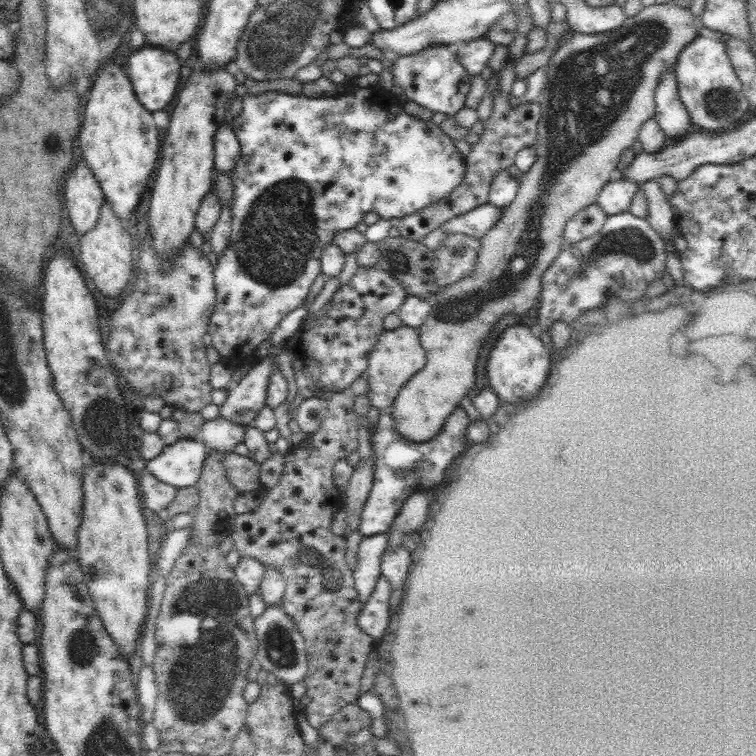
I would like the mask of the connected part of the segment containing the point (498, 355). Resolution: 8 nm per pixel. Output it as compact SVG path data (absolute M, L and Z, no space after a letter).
M516 323L506 328L488 357L488 380L499 400L522 404L526 398L534 398L551 375L554 363L553 352L546 348L535 328Z

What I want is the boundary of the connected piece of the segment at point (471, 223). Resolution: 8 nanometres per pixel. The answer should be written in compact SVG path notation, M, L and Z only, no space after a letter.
M490 202L481 204L466 214L451 218L444 228L449 234L461 233L470 237L482 239L502 218L502 207Z

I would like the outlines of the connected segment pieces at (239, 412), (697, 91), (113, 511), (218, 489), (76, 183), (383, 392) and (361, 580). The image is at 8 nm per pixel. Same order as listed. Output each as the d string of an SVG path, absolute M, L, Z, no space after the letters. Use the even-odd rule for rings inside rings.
M268 356L263 359L238 384L228 388L226 401L220 405L219 418L244 426L254 424L259 410L267 405L271 361Z
M702 36L684 47L675 66L678 93L692 123L706 130L730 130L740 124L750 109L749 100L742 92L742 83L726 53L726 42L716 36ZM736 124L736 126L734 126Z
M118 460L95 461L88 472L84 472L82 523L78 527L76 554L94 607L128 662L146 620L150 606L146 596L154 575L148 554L146 521L140 508L140 486L134 476Z
M209 450L204 466L195 484L199 490L199 504L195 507L193 512L193 523L189 526L190 531L189 540L194 540L198 546L219 546L230 537L233 531L234 520L237 514L234 510L234 501L239 496L240 492L230 483L224 468L224 455L226 452L220 450Z
M83 158L76 160L72 170L66 174L62 199L80 237L96 227L105 198L100 182Z
M402 325L394 330L384 330L378 337L376 345L370 353L368 367L365 373L368 378L365 395L370 399L371 406L390 410L400 392L400 389L426 365L427 358L419 340L417 328Z
M388 531L364 536L357 552L357 566L353 572L354 586L362 604L368 601L378 577L381 575L381 558L388 548Z

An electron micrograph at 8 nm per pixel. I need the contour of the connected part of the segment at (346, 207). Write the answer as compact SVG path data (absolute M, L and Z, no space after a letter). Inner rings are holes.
M379 84L367 87L353 85L349 91L330 98L308 98L303 94L294 96L292 93L283 93L278 90L264 92L260 95L243 92L242 112L238 116L229 118L241 148L240 160L232 172L232 183L234 183L232 204L230 205L232 233L223 254L218 258L216 268L213 268L217 300L207 328L207 333L212 337L212 346L219 352L220 361L224 365L233 367L238 360L255 354L258 345L263 340L270 339L270 334L278 328L282 318L286 314L290 314L292 310L302 307L314 280L321 273L320 258L323 249L333 243L338 232L355 228L364 220L366 212L374 211L381 218L390 220L394 217L405 217L420 212L438 199L450 196L450 193L462 183L464 173L466 173L466 158L456 148L454 139L444 134L440 125L436 125L429 119L411 115L403 105L404 103L391 90L385 90Z

